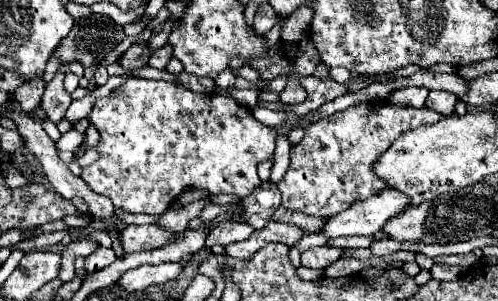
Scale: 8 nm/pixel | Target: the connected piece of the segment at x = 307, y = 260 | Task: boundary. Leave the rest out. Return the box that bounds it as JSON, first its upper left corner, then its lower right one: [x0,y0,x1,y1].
[302,247,342,269]

